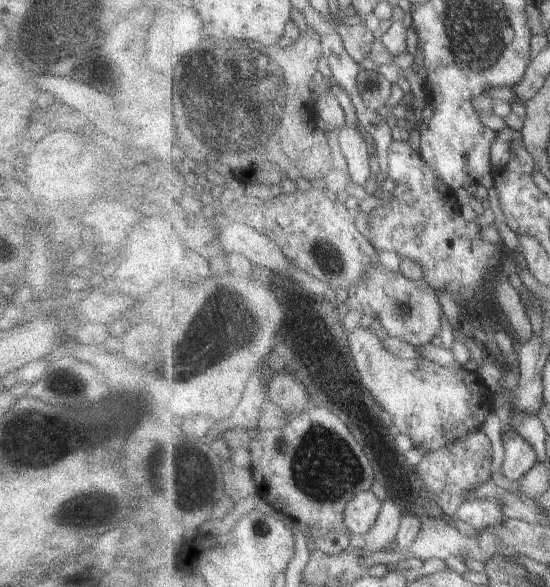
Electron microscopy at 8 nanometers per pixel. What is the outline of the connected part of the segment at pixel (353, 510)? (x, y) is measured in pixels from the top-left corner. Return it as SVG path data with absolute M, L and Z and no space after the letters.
M373 490L359 492L347 505L345 520L353 535L366 535L378 523L384 502Z

